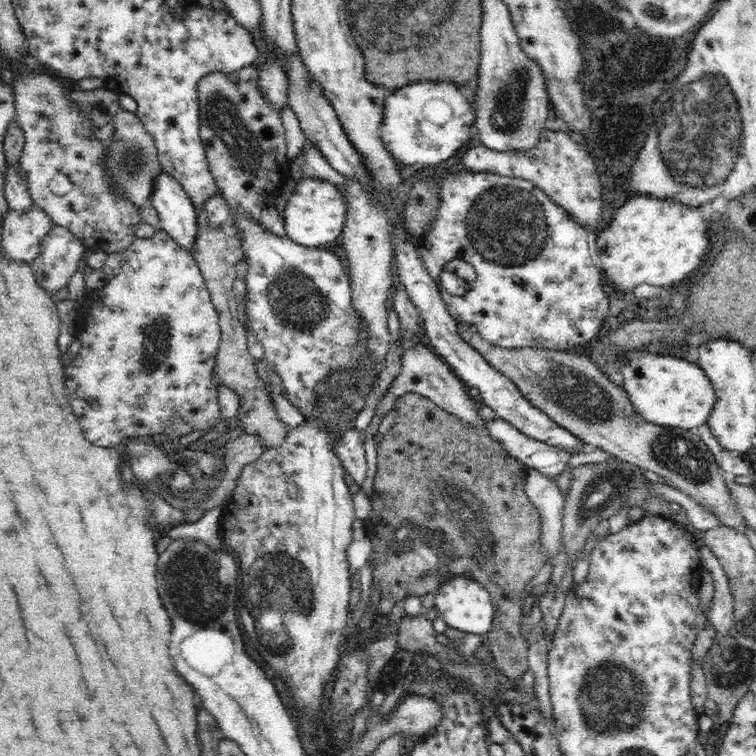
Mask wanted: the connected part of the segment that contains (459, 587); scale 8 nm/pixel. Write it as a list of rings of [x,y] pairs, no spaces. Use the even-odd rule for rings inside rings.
[[[454,577],[435,596],[437,616],[460,632],[488,634],[494,605],[486,588],[470,577]]]

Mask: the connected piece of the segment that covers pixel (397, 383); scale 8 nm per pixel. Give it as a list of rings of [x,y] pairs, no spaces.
[[[425,340],[419,344],[410,344],[403,350],[401,356],[401,369],[399,375],[393,380],[391,387],[385,392],[379,405],[374,410],[374,415],[366,430],[365,435],[365,458],[367,461],[367,473],[364,484],[360,490],[370,493],[374,489],[374,454],[377,452],[377,444],[374,441],[374,434],[378,431],[379,424],[389,410],[395,408],[395,400],[407,392],[417,392],[426,398],[430,398],[440,408],[446,412],[457,416],[464,424],[471,424],[474,428],[485,428],[486,421],[478,415],[479,404],[470,398],[468,392],[464,389],[462,380],[457,377],[453,369],[444,360],[438,357]]]

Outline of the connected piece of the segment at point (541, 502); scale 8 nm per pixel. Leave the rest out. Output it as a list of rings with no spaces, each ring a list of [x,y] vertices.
[[[526,467],[525,472],[525,491],[530,502],[540,511],[541,543],[543,552],[547,554],[547,562],[550,563],[558,554],[556,550],[562,541],[565,496],[555,480],[543,476],[537,469]]]

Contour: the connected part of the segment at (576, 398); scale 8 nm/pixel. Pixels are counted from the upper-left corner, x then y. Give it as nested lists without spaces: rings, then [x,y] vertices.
[[[459,321],[457,327],[464,342],[477,350],[498,372],[510,378],[524,398],[579,438],[584,446],[601,448],[609,456],[638,466],[641,470],[655,472],[673,488],[692,497],[692,500],[700,506],[707,506],[712,510],[721,526],[734,528],[745,534],[745,521],[741,512],[736,509],[736,503],[732,501],[722,469],[716,463],[708,446],[700,439],[698,432],[648,422],[631,404],[628,393],[622,387],[612,383],[605,371],[584,355],[572,350],[550,350],[542,346],[502,347],[497,343],[486,342],[486,339],[481,337],[480,330],[473,323]]]

